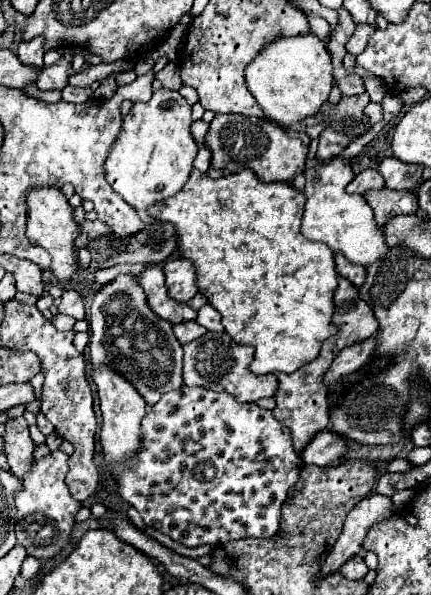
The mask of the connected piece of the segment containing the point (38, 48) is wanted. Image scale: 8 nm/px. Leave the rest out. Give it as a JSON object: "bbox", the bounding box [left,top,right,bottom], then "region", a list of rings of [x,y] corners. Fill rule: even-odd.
{"bbox":[17,35,45,67],"region":[[[39,35],[29,41],[21,41],[17,47],[17,55],[21,55],[21,61],[35,67],[43,65],[43,53],[45,53],[45,37]]]}

